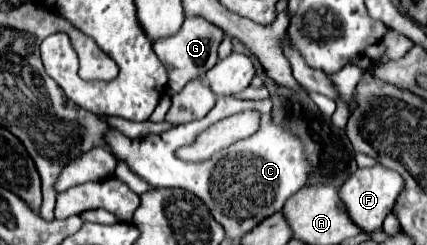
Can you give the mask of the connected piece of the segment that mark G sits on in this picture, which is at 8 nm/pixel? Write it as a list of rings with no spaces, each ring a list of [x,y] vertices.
[[[186,18],[182,30],[176,36],[158,40],[154,44],[156,56],[168,68],[168,92],[170,94],[180,92],[188,82],[200,78],[218,62],[216,50],[218,50],[218,44],[222,42],[222,38],[224,38],[224,34],[214,24],[206,22],[204,18]]]

